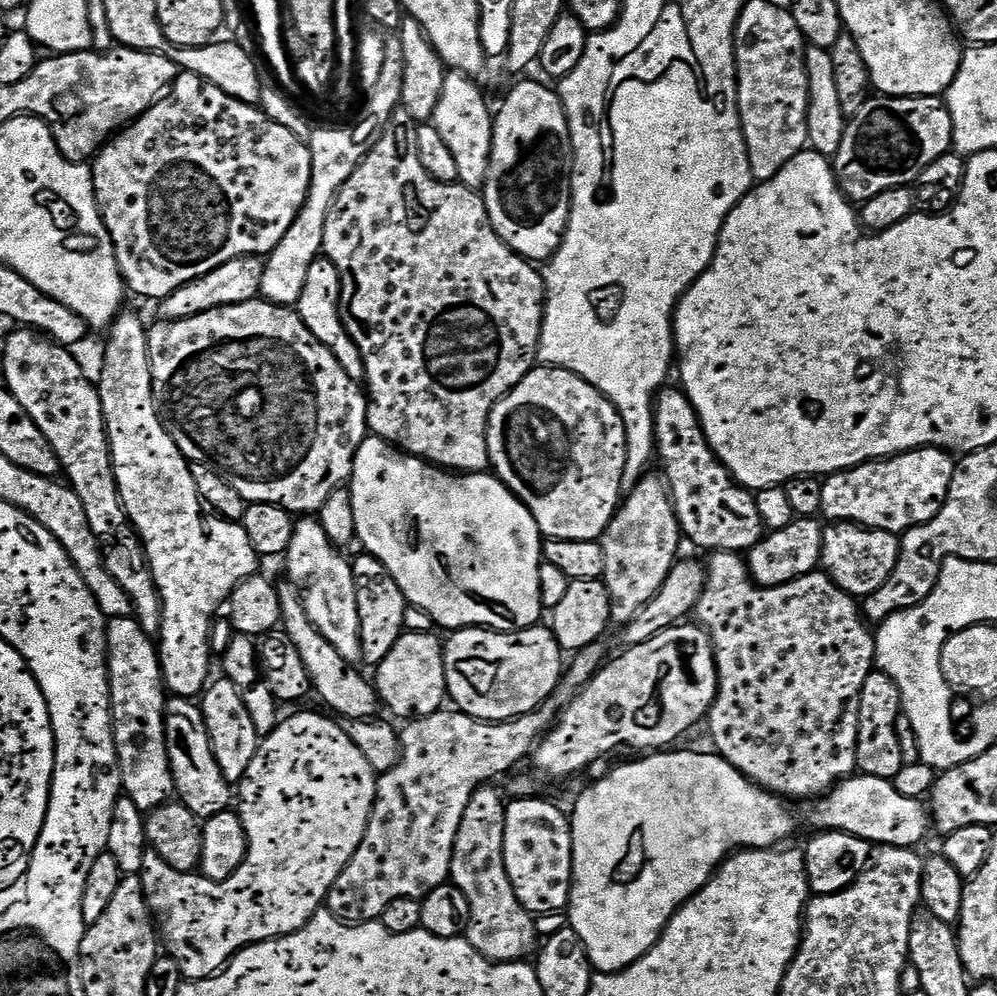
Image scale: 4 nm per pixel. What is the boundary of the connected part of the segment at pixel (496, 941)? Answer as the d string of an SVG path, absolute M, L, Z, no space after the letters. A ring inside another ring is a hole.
M481 786L470 798L458 838L454 838L454 854L450 862L451 883L466 894L470 902L470 918L466 938L478 954L498 964L524 962L537 951L538 933L533 913L518 902L518 894L506 874L504 839L506 838L506 800L500 797L496 786Z

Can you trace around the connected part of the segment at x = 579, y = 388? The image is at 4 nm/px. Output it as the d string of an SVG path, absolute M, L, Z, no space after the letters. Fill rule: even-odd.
M537 366L494 406L488 419L491 471L534 514L541 537L586 542L599 540L622 503L626 470L626 426L620 412L590 382L565 368Z

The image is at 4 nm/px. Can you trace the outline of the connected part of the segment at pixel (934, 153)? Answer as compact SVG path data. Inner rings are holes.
M876 94L850 117L842 134L842 146L834 157L836 183L843 195L845 192L855 202L863 202L882 190L915 185L918 174L951 148L952 119L940 96Z

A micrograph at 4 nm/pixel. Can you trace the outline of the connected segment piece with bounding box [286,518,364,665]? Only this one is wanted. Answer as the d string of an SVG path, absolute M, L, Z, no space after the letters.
M300 518L294 526L294 538L286 553L288 560L287 579L300 593L304 609L311 622L346 658L346 662L359 665L363 661L362 638L360 637L360 619L358 618L358 598L356 597L356 577L352 575L349 557L344 557L337 544L326 536L326 530L319 519Z

